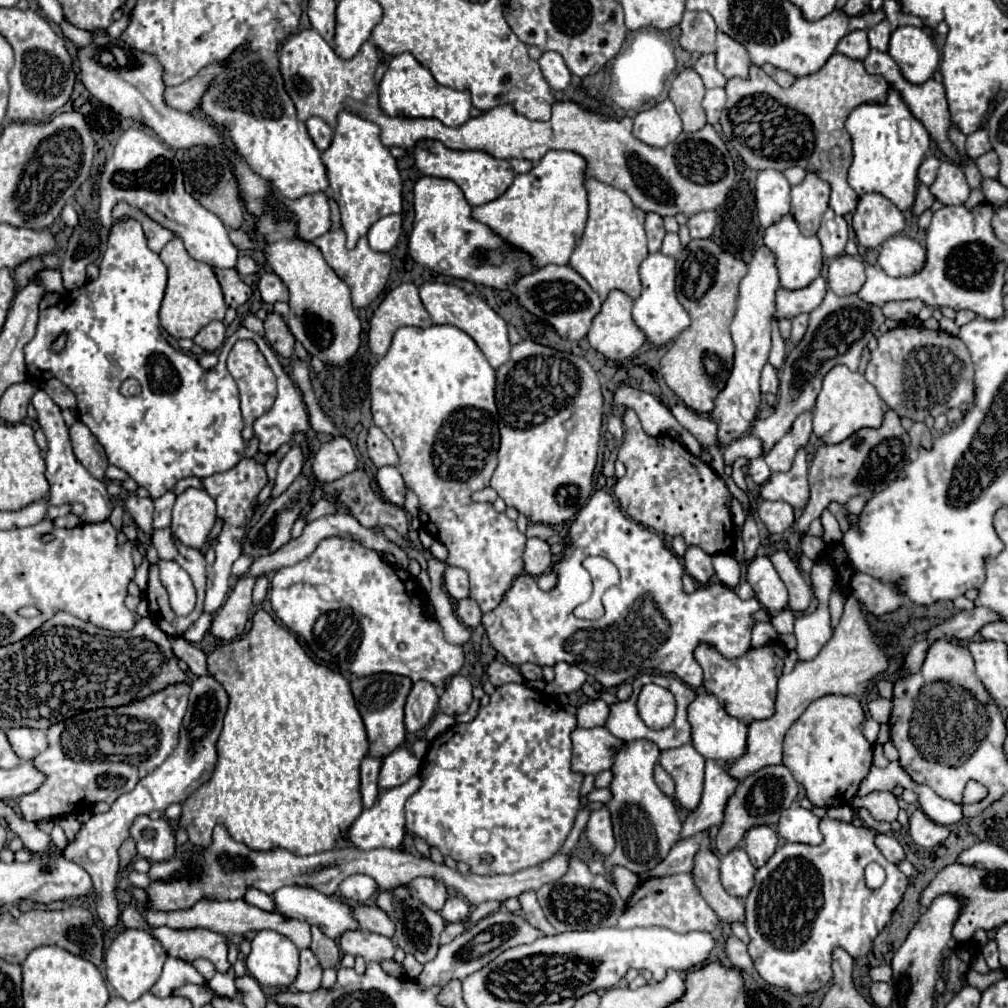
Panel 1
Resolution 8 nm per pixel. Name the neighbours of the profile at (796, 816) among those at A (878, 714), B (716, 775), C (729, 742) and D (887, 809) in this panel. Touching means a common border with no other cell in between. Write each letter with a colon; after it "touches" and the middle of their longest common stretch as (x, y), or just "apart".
A: apart
B: apart
C: apart
D: apart

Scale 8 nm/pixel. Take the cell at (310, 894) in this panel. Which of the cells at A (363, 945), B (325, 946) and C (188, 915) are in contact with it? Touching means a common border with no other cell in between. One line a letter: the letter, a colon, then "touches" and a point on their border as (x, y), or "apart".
A: touches (347, 931)
B: touches (323, 933)
C: touches (294, 918)

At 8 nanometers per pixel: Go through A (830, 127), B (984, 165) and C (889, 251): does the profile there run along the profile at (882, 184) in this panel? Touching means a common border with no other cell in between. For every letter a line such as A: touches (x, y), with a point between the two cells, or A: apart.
A: touches (851, 139)
B: apart
C: apart

